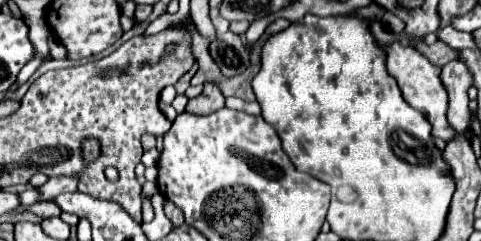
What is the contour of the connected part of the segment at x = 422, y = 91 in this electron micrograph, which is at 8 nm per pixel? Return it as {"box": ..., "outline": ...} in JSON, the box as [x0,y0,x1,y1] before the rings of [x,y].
{"box":[386,43,456,143],"outline":[[[400,43],[386,47],[386,67],[388,67],[388,73],[398,81],[406,103],[410,107],[414,107],[416,111],[420,111],[428,119],[428,123],[432,125],[432,135],[444,139],[446,143],[452,141],[452,137],[456,137],[456,131],[452,127],[448,127],[448,117],[446,117],[448,93],[446,93],[446,89],[442,87],[442,81],[440,81],[440,67],[432,65],[416,49],[402,47]]]}

